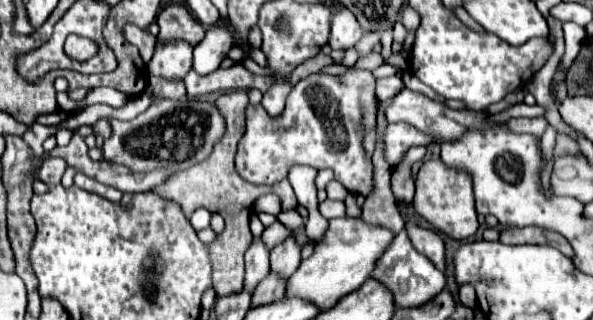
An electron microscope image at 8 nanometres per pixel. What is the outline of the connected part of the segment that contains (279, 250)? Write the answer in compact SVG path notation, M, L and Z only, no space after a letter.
M296 232L284 242L272 248L270 252L270 274L282 274L282 278L290 278L300 264L300 246L294 240Z

